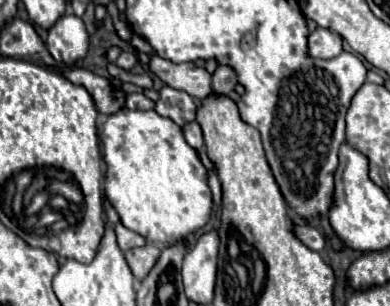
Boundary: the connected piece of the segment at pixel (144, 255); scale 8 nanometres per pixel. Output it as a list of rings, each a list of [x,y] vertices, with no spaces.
[[[147,242],[147,244],[141,246],[141,248],[127,250],[127,252],[125,252],[125,258],[127,258],[127,264],[129,264],[133,276],[135,276],[137,280],[143,280],[143,278],[149,274],[149,270],[153,268],[153,264],[157,262],[159,254],[161,254],[161,250],[159,250],[155,244]]]

